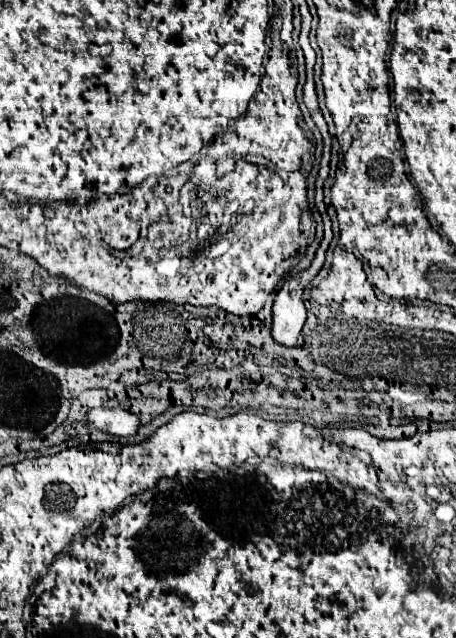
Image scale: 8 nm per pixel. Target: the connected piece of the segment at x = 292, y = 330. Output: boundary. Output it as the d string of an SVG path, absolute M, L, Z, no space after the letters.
M283 286L273 302L273 328L271 334L275 342L283 346L295 346L297 336L305 324L307 310L301 300L299 288L291 290L289 286Z

